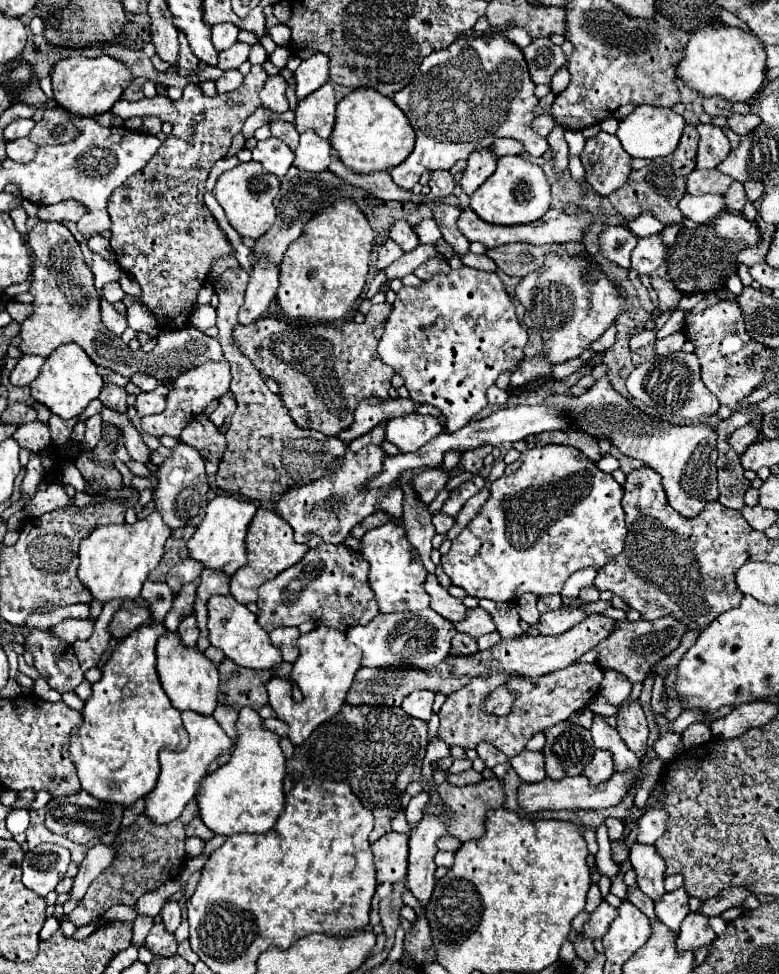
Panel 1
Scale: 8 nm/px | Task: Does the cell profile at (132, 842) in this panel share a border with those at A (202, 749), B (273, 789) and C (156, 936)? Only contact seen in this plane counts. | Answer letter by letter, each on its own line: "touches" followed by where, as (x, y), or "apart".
A: touches (169, 821)
B: touches (198, 806)
C: apart

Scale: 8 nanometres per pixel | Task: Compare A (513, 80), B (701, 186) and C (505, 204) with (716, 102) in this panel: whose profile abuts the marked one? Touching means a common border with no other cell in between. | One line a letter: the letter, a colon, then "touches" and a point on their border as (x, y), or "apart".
A: apart
B: apart
C: apart

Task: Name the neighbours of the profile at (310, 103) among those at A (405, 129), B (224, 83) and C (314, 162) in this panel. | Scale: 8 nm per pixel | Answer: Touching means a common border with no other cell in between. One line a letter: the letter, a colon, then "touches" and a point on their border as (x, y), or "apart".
A: touches (334, 120)
B: apart
C: touches (316, 133)

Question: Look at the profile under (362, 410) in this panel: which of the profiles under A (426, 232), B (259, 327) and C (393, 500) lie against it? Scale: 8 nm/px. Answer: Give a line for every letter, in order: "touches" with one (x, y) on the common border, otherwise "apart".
A: apart
B: touches (356, 408)
C: apart

